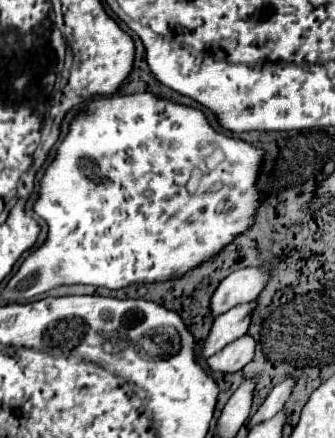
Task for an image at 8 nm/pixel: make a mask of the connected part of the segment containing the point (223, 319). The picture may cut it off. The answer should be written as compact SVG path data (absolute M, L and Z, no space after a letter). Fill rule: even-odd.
M249 301L249 303L237 305L229 311L221 313L213 323L213 329L201 349L201 355L207 359L207 357L215 355L217 351L221 351L231 341L245 335L249 329L249 323L251 323L251 313L255 309L257 309L257 301Z

